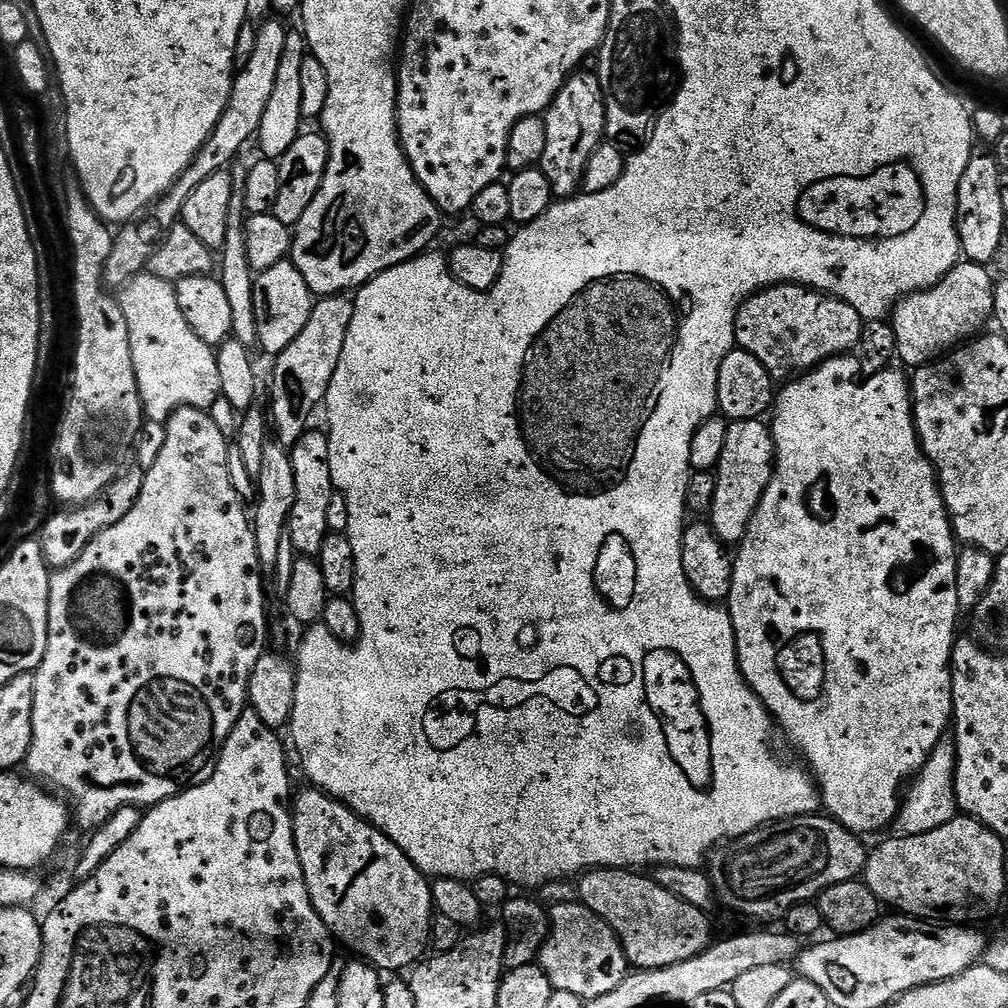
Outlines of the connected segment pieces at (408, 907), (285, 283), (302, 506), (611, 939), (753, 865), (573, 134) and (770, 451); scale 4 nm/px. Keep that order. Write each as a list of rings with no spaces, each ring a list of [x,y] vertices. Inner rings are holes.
[[[311,790],[312,792],[304,792],[300,797],[295,800],[291,805],[290,811],[292,814],[292,829],[294,830],[294,838],[296,839],[296,849],[298,850],[298,858],[300,859],[300,865],[302,866],[302,874],[304,875],[304,881],[306,882],[306,886],[308,887],[308,893],[310,894],[310,898],[312,899],[312,905],[314,906],[314,910],[320,917],[322,918],[322,922],[328,927],[329,932],[332,933],[333,937],[337,941],[340,940],[345,944],[348,948],[353,948],[356,951],[355,955],[357,957],[363,958],[367,963],[375,966],[377,969],[385,970],[384,968],[389,968],[390,971],[394,972],[392,974],[396,974],[399,968],[405,968],[405,970],[411,969],[413,965],[417,962],[423,961],[425,959],[426,953],[429,951],[430,945],[428,943],[428,928],[432,924],[432,917],[434,915],[434,909],[432,907],[432,885],[430,883],[429,877],[425,876],[423,872],[418,871],[418,869],[414,866],[414,862],[410,862],[410,858],[406,858],[406,854],[402,854],[402,850],[398,846],[394,846],[394,842],[390,842],[390,838],[386,834],[382,834],[378,829],[372,825],[368,820],[364,820],[358,814],[354,814],[354,810],[350,810],[343,804],[340,800],[333,800],[331,796],[326,795],[326,793],[319,790]]]
[[[285,258],[270,270],[259,273],[254,282],[254,318],[258,322],[258,338],[256,344],[272,358],[279,356],[298,334],[302,334],[302,326],[310,322],[310,310],[314,303],[312,291],[306,286],[306,278],[298,274],[291,259]]]
[[[309,430],[298,438],[290,455],[294,466],[294,506],[290,510],[287,532],[296,553],[304,558],[316,558],[329,534],[326,513],[334,491],[330,478],[330,442],[323,431]]]
[[[579,902],[551,905],[548,916],[548,938],[540,950],[538,963],[550,978],[555,991],[578,994],[586,1002],[602,994],[610,994],[610,990],[614,990],[614,986],[621,984],[630,971],[628,954],[620,945],[620,939],[617,938],[612,927]]]
[[[827,814],[792,816],[789,820],[775,820],[744,836],[737,836],[731,845],[732,853],[724,860],[720,850],[713,851],[706,868],[713,885],[718,886],[721,905],[724,903],[726,907],[733,908],[744,916],[764,920],[767,916],[779,917],[796,904],[815,901],[830,886],[857,879],[863,873],[869,854],[869,849],[864,848],[860,840],[863,839],[857,833],[844,828]]]
[[[577,70],[569,76],[548,111],[543,113],[546,150],[538,166],[542,174],[546,174],[546,182],[550,182],[550,190],[556,198],[571,198],[581,191],[586,162],[590,162],[590,154],[594,154],[594,150],[605,139],[606,102],[600,78],[595,71],[584,71]]]
[[[763,419],[734,420],[729,423],[726,434],[726,446],[722,450],[720,463],[716,465],[716,489],[710,513],[713,532],[725,545],[736,546],[746,534],[762,494],[772,477],[776,448],[772,445],[772,433]]]

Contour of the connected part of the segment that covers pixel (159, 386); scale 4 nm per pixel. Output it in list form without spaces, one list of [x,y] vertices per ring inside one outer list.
[[[151,274],[137,275],[123,286],[118,299],[126,314],[126,330],[130,330],[130,358],[134,358],[145,417],[163,426],[179,408],[211,409],[220,396],[216,353],[182,318],[175,283]]]

